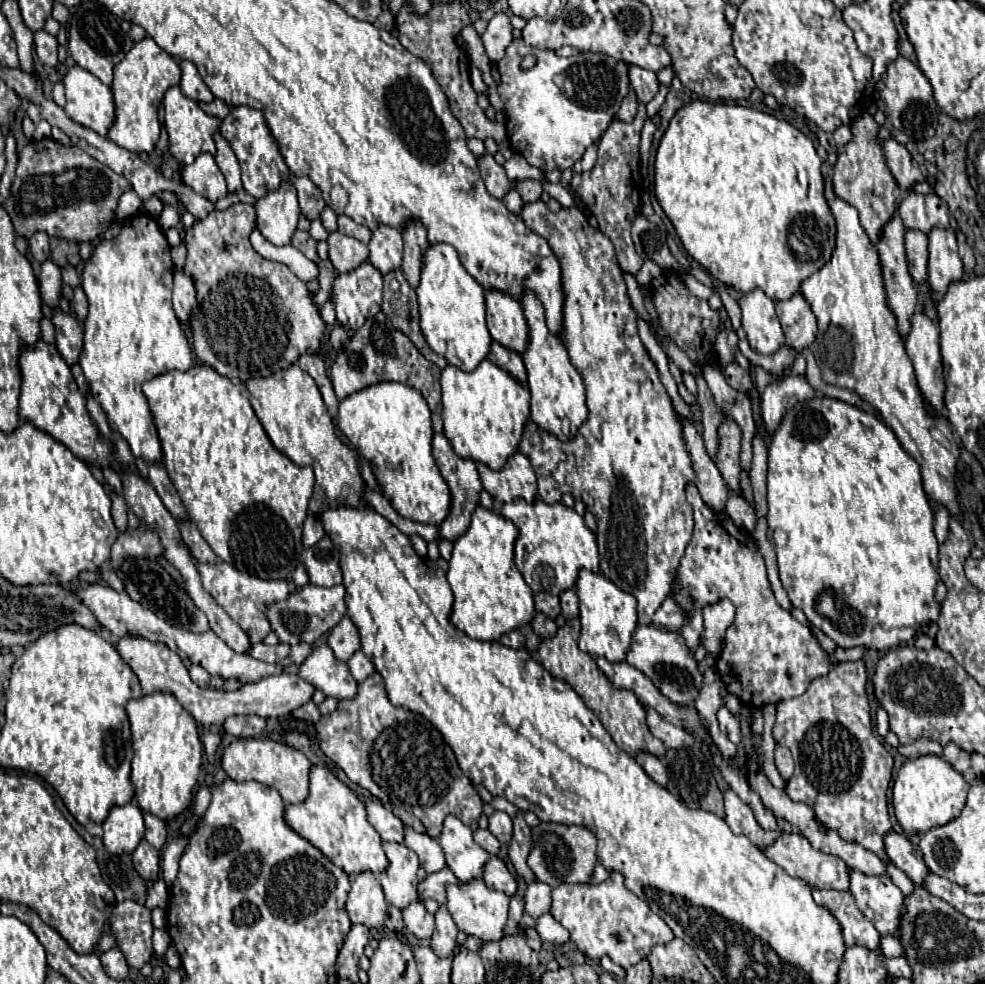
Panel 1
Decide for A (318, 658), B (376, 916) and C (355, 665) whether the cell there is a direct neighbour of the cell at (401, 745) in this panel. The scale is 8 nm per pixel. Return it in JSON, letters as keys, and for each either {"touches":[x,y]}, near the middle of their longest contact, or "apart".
{"A":{"touches":[355,694]},"B":"apart","C":{"touches":[367,677]}}

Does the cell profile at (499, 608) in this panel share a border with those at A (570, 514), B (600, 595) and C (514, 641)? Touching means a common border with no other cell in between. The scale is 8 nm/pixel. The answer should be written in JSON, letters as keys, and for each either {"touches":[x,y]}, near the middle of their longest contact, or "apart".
{"A":{"touches":[513,550]},"B":"apart","C":{"touches":[507,632]}}

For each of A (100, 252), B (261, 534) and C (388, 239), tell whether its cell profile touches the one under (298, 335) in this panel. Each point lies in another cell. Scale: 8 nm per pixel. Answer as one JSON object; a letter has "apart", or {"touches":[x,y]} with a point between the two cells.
{"A":{"touches":[192,350]},"B":{"touches":[220,373]},"C":"apart"}

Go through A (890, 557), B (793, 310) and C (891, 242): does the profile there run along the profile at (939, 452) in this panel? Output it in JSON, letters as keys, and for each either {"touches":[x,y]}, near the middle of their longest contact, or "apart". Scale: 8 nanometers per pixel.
{"A":{"touches":[909,455]},"B":{"touches":[813,315]},"C":{"touches":[885,294]}}

